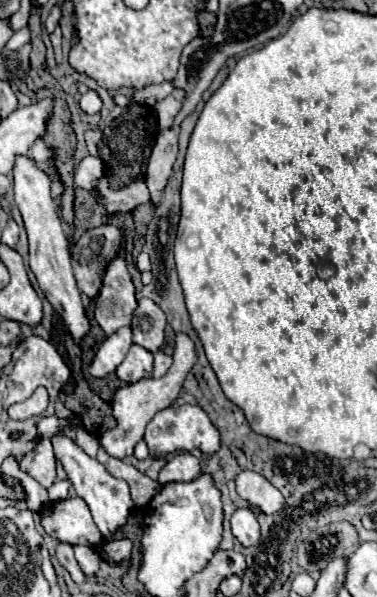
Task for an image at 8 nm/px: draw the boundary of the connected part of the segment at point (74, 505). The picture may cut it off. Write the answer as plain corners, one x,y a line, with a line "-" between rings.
72,496
62,500
60,506
46,506
40,512
40,520
44,530
68,544
84,544
96,548
96,544
102,539
102,535
88,510
88,504
80,496

